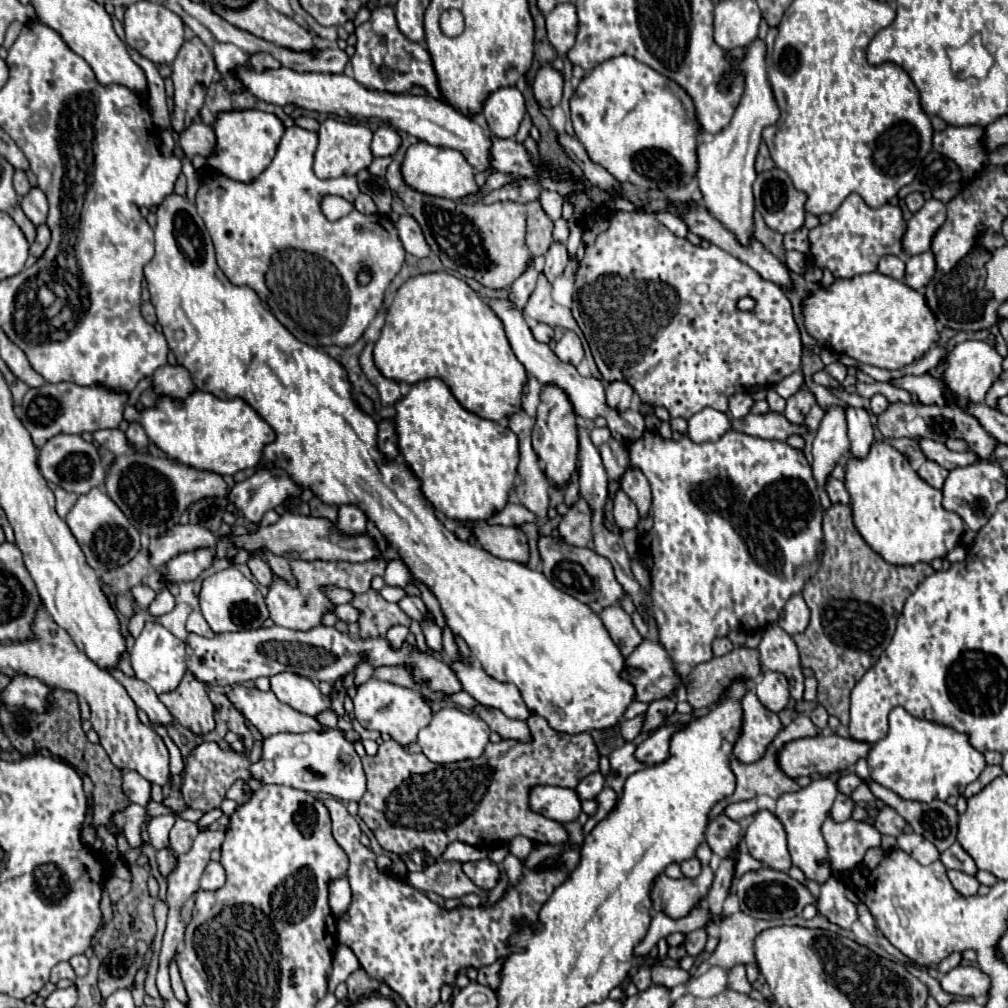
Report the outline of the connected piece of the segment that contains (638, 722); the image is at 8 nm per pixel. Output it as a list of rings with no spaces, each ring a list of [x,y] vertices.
[[[642,714],[642,716],[636,716],[634,720],[622,720],[622,722],[620,722],[622,736],[624,736],[628,742],[632,742],[632,740],[640,734],[642,726],[644,726],[644,714]]]

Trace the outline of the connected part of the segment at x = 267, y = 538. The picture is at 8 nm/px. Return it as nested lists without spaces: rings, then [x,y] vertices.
[[[282,514],[280,520],[272,526],[258,526],[256,532],[248,532],[244,536],[230,534],[228,538],[230,546],[236,546],[236,550],[246,550],[248,554],[258,552],[272,552],[276,556],[282,556],[286,560],[346,560],[346,562],[366,562],[372,560],[378,554],[378,548],[374,542],[364,534],[356,536],[356,540],[340,540],[336,532],[332,532],[332,522],[326,518],[314,518],[314,516],[300,516],[300,514]]]

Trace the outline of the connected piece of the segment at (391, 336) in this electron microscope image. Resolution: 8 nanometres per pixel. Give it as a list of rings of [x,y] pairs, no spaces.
[[[428,272],[408,278],[394,294],[394,300],[386,312],[386,322],[374,344],[374,364],[382,376],[416,384],[426,378],[440,378],[446,382],[456,396],[456,400],[480,418],[498,422],[512,412],[522,410],[522,390],[528,374],[516,354],[512,352],[504,326],[500,318],[490,310],[490,306],[460,278],[448,272]]]

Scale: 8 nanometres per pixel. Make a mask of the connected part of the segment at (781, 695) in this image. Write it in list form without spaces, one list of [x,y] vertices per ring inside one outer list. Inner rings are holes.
[[[766,670],[760,684],[756,684],[756,696],[768,710],[780,712],[788,706],[788,700],[790,700],[788,680],[778,672]]]

